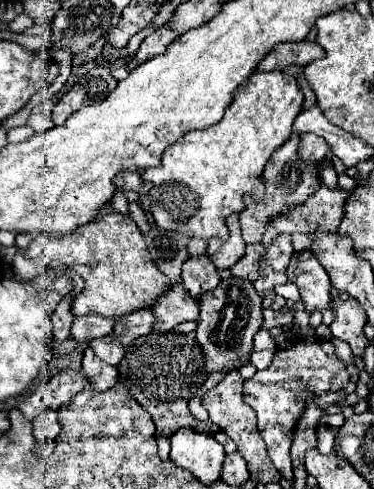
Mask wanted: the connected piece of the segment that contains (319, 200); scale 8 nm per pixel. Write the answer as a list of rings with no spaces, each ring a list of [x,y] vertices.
[[[320,187],[302,205],[290,205],[278,217],[268,221],[262,245],[270,245],[278,233],[314,233],[338,229],[344,213],[344,201],[348,193],[344,189]]]

